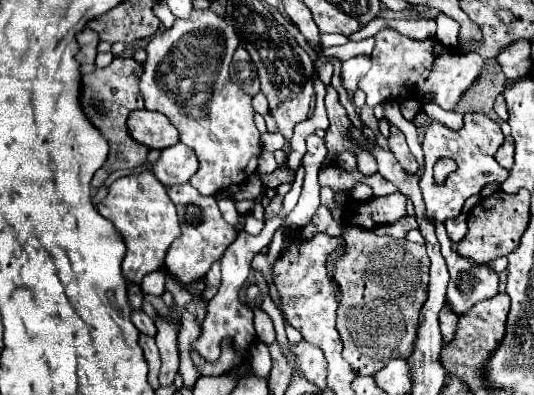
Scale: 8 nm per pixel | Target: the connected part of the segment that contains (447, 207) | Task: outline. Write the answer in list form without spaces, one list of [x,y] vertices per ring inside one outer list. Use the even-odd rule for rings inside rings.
[[[466,113],[464,127],[460,131],[448,129],[446,125],[442,125],[438,121],[430,123],[430,127],[426,129],[424,141],[422,141],[424,157],[426,157],[426,171],[420,179],[420,189],[424,195],[426,211],[432,219],[446,221],[446,219],[458,217],[462,211],[462,205],[468,197],[480,193],[482,187],[488,183],[504,183],[506,181],[510,171],[500,167],[498,161],[494,159],[494,155],[502,143],[504,143],[504,133],[502,133],[498,121],[494,121],[486,115],[480,115],[480,113]],[[442,157],[454,159],[458,163],[458,169],[454,173],[450,173],[444,183],[436,183],[432,167]]]

